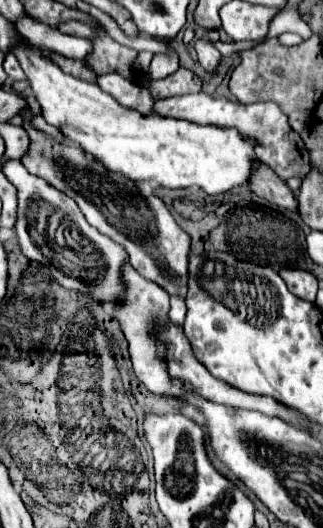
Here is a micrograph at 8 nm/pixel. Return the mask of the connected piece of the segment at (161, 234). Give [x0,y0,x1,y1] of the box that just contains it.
[21,108,189,298]

